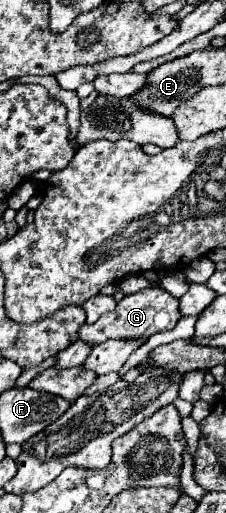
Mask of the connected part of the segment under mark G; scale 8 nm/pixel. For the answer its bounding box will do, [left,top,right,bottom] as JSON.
[78,285,182,345]

